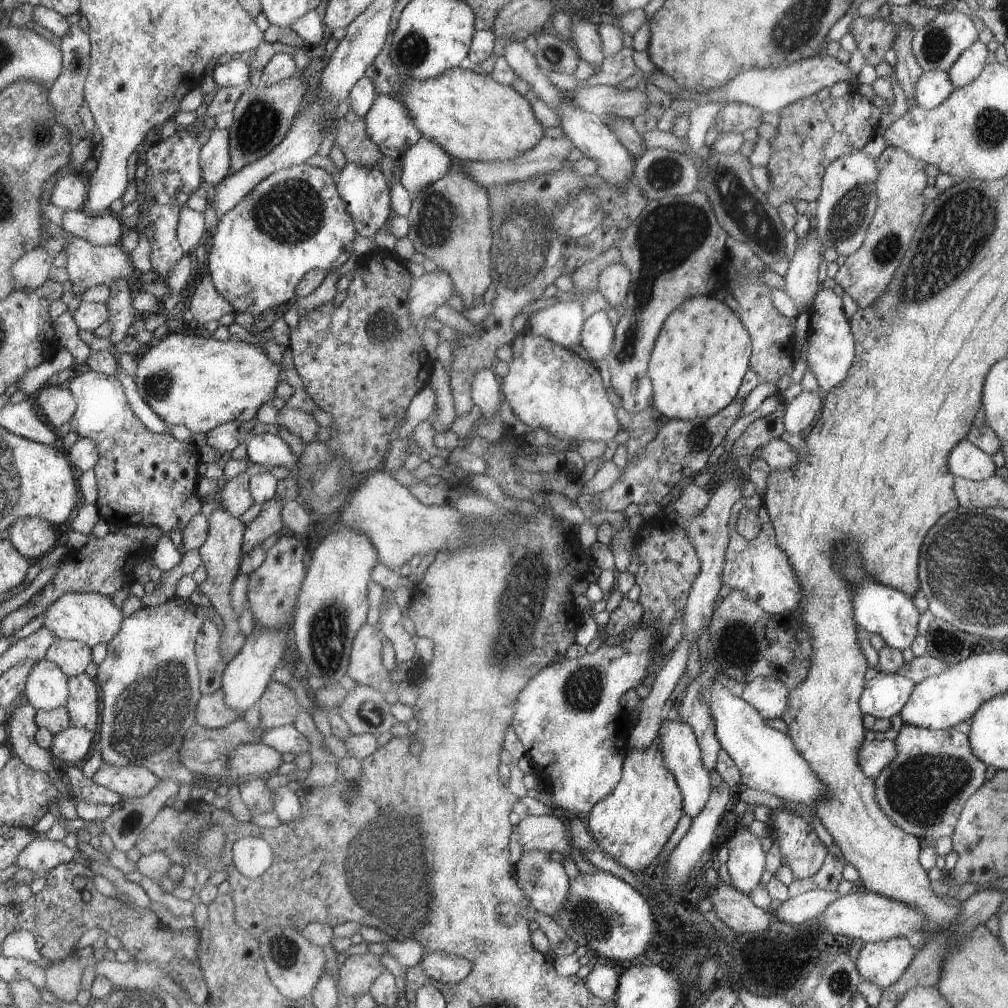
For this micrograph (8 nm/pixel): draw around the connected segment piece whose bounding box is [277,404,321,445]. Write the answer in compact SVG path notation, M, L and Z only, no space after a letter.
M283 404L279 405L277 425L292 432L306 445L317 440L317 432L321 427L313 414L308 414L301 409L290 409Z

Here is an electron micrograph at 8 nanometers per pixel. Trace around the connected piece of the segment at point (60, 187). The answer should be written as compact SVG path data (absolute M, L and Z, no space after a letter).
M78 171L65 172L54 181L50 189L49 201L65 211L75 211L87 204L86 182Z

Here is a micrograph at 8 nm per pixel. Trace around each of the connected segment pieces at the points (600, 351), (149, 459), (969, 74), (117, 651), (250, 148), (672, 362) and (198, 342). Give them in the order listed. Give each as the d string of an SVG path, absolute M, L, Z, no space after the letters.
M602 309L590 316L582 326L580 345L590 354L592 361L606 359L615 342L615 328Z
M89 371L82 376L69 379L68 388L76 399L76 412L70 420L71 430L79 437L90 438L98 446L98 464L93 471L97 478L99 495L96 505L99 515L112 527L155 526L168 535L174 530L184 530L200 512L200 498L196 496L198 472L196 466L200 462L198 448L189 442L178 442L168 433L156 433L148 430L143 421L135 414L127 398L126 388L115 375L98 374Z
M979 40L974 42L970 48L960 54L956 62L953 62L947 70L950 82L956 89L974 82L987 65L986 58L988 58L986 44Z
M174 597L155 607L142 607L123 620L116 638L107 642L107 654L98 666L94 679L99 682L103 698L102 725L97 746L103 762L112 766L143 766L162 778L172 778L179 786L194 786L197 777L180 764L180 748L184 737L196 723L196 709L201 694L196 670L196 634L210 619L209 608Z
M298 73L292 78L274 84L244 87L233 110L234 120L229 128L230 160L232 172L259 161L284 140L302 100L306 94L306 84L298 80Z
M713 295L694 296L684 300L678 309L668 316L663 330L656 338L648 365L651 382L654 384L654 405L665 416L672 419L692 420L710 417L726 409L735 400L738 390L744 390L748 374L752 374L750 358L754 353L752 338L737 310L732 310L728 302Z
M237 333L227 341L215 340L214 338L202 338L202 336L196 336L196 334L194 334L194 336L172 334L172 336L165 336L155 345L152 344L150 350L141 353L136 361L137 370L134 380L136 381L138 392L140 393L140 396L142 396L143 401L146 402L146 404L148 404L148 406L150 406L166 424L169 424L170 426L184 424L188 430L196 433L204 432L204 434L207 434L210 430L215 429L217 426L223 425L226 422L230 422L230 420L246 422L254 419L256 412L258 412L258 408L260 408L262 404L266 404L268 400L274 400L274 390L276 390L278 382L282 381L282 378L280 378L280 374L282 374L282 368L280 368L281 364L274 364L272 358L263 352L262 347L258 343L254 344L249 341L248 344L246 344L244 335L240 333Z

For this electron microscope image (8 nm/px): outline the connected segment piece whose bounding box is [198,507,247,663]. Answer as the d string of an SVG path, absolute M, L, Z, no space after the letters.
M222 507L214 510L208 519L208 538L198 549L203 567L207 572L207 578L198 586L198 590L208 597L214 610L222 618L224 631L222 631L222 640L220 640L220 654L228 663L232 658L236 657L236 654L239 654L242 646L244 646L244 640L246 640L244 634L240 632L241 628L238 628L238 616L236 616L238 612L232 606L231 592L232 585L235 584L235 580L238 578L236 574L238 574L238 564L242 560L242 534L245 533L244 530L247 530L247 526Z

